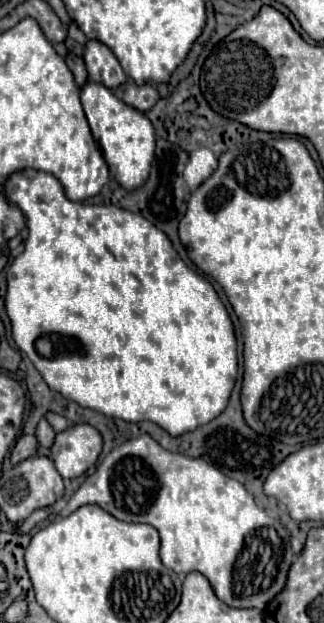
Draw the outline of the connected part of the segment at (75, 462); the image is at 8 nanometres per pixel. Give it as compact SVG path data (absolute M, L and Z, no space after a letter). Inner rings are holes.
M79 423L57 433L51 447L51 457L61 477L73 479L83 475L91 465L95 465L101 455L101 447L101 433L89 423Z

